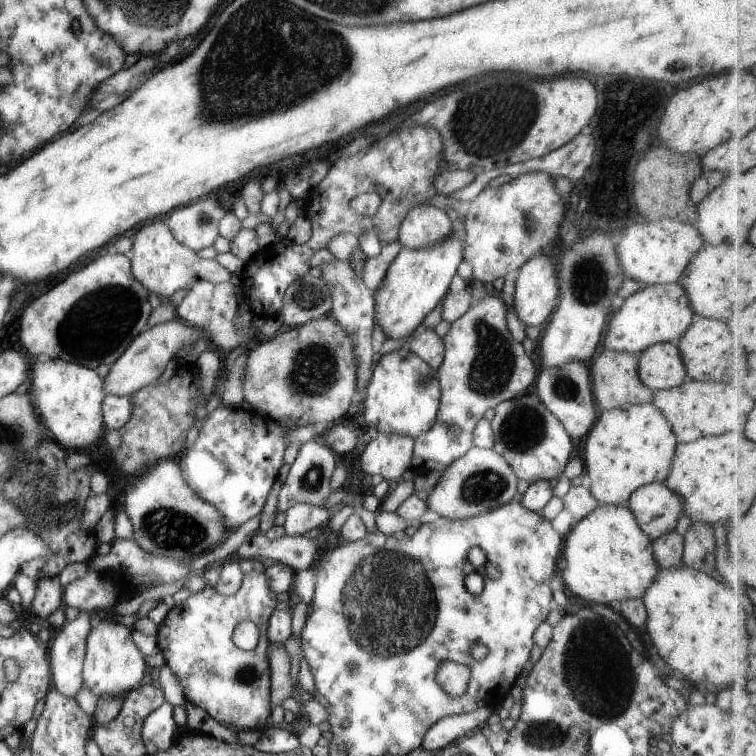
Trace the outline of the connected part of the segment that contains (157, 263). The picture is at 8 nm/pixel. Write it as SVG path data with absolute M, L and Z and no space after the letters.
M158 220L144 225L135 233L130 260L132 274L140 281L144 288L158 295L161 300L169 300L172 294L198 279L213 283L230 282L231 273L216 259L198 257L195 250L180 244L174 238L170 227L165 221Z

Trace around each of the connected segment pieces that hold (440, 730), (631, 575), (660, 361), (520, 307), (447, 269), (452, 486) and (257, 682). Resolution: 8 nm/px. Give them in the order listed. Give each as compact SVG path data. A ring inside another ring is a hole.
M482 707L468 714L441 718L426 731L421 747L433 752L448 747L456 739L486 726L486 720L492 712L495 712L494 707Z
M600 504L569 530L563 541L562 566L558 580L569 595L579 596L591 604L610 607L612 602L628 599L643 599L648 586L660 570L655 561L653 540L638 526L629 508Z
M676 342L656 343L643 350L637 369L644 386L653 391L680 386L687 375Z
M547 255L530 257L515 282L513 307L526 326L544 327L560 301L557 267Z
M453 230L453 233L431 247L422 247L421 249L409 249L402 247L398 256L394 258L392 264L388 267L378 290L373 292L375 298L374 322L379 324L386 334L386 338L400 339L411 338L420 329L422 322L430 312L432 312L442 297L449 291L450 281L456 274L458 265L463 260L463 252L460 242Z
M472 447L464 456L453 460L441 473L440 480L436 486L428 493L427 508L430 511L438 513L440 517L449 519L465 519L478 516L484 511L491 511L507 502L518 498L516 486L518 477L514 474L512 467L506 462L506 459L498 454L493 448L483 449Z
M252 569L244 575L240 588L233 595L220 594L208 585L200 592L191 594L182 604L171 604L166 618L159 625L156 636L158 648L164 655L165 663L179 678L185 699L205 710L216 722L236 730L264 730L271 725L270 713L273 706L267 628L277 602L275 592L268 586L265 570ZM241 620L252 620L259 628L259 639L254 650L236 647L231 639L231 632Z

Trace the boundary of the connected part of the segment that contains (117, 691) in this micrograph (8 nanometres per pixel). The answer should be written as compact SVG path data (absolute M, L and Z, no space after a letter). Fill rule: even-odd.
M115 618L94 623L87 634L82 687L90 689L98 698L108 695L126 696L148 670L145 656L132 639L131 628L122 625Z

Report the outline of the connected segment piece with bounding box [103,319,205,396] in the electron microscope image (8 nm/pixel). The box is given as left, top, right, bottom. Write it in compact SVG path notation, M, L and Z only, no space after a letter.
M179 319L142 331L128 348L110 366L104 379L103 389L107 395L131 395L150 383L160 381L170 371L176 360L175 354L186 345L194 344L197 337L204 336L202 328L193 329Z

